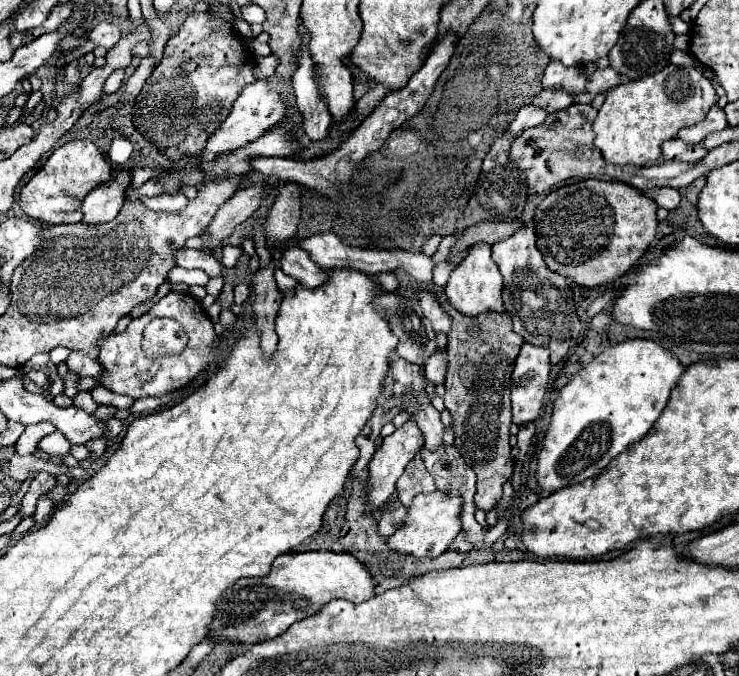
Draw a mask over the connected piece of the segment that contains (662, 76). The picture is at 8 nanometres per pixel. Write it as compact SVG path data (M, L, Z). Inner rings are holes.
M668 64L658 74L620 84L606 92L606 100L594 120L594 146L608 164L652 166L662 156L660 144L676 138L680 128L702 122L716 102L716 90L700 70Z

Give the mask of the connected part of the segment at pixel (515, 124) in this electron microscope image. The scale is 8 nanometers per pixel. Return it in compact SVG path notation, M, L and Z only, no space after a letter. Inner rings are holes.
M534 104L522 106L516 114L516 118L510 122L508 132L514 134L514 136L520 136L526 128L534 128L534 126L542 124L546 120L546 116L548 116L548 112L542 110L540 106L534 106Z

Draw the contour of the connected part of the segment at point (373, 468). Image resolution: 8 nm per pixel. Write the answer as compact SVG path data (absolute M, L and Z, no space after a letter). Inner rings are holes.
M408 420L404 426L396 428L394 434L386 436L380 444L380 448L374 452L370 466L368 466L368 510L378 510L396 490L396 480L402 476L402 470L406 468L406 464L414 458L414 454L418 454L424 446L424 438L422 438L422 430L418 428L418 424L414 420Z

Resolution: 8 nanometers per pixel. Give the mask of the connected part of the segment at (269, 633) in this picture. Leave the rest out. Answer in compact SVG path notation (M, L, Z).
M326 550L282 554L274 560L268 576L242 578L230 590L226 590L218 602L216 618L210 624L208 636L212 636L216 642L230 640L238 644L270 640L286 632L294 622L314 616L324 602L336 598L364 602L374 596L374 588L374 578L352 554L336 554Z

